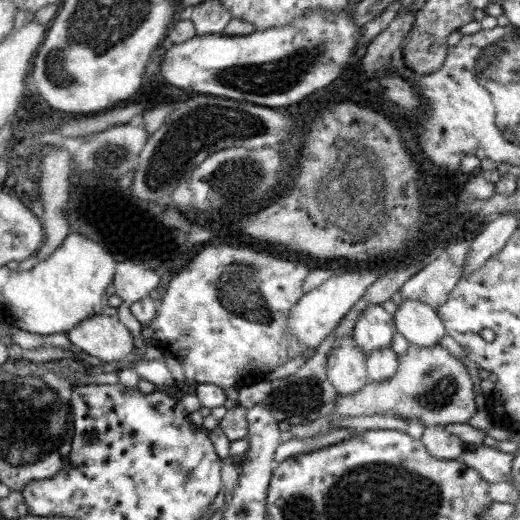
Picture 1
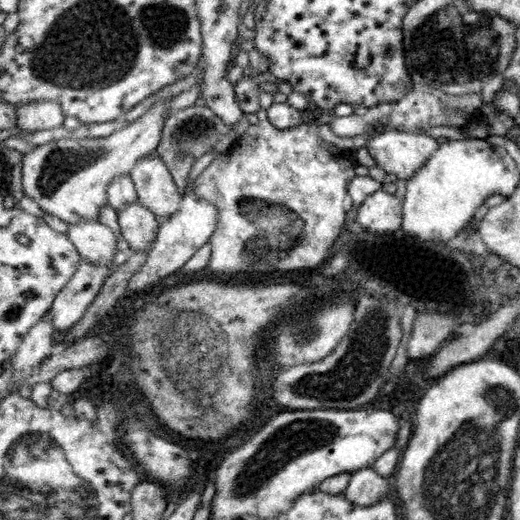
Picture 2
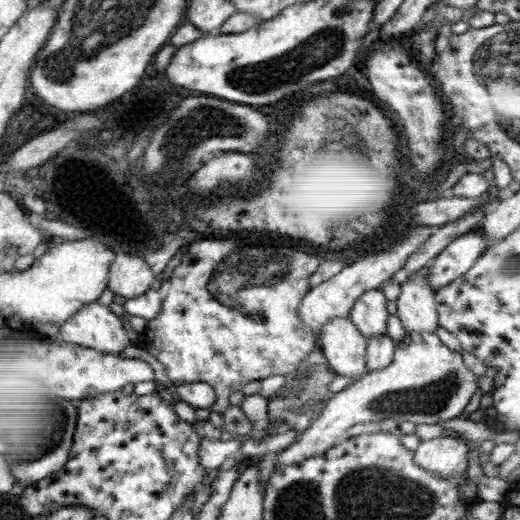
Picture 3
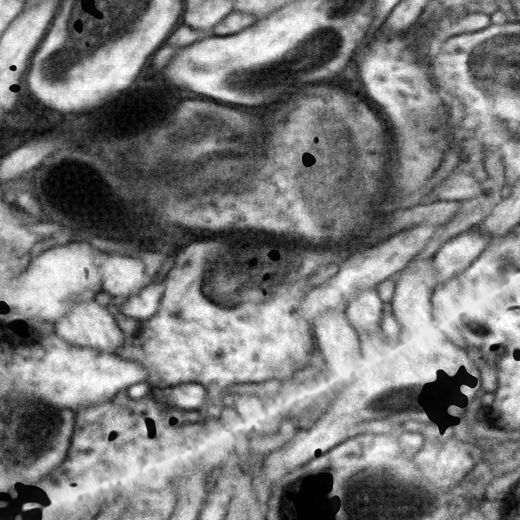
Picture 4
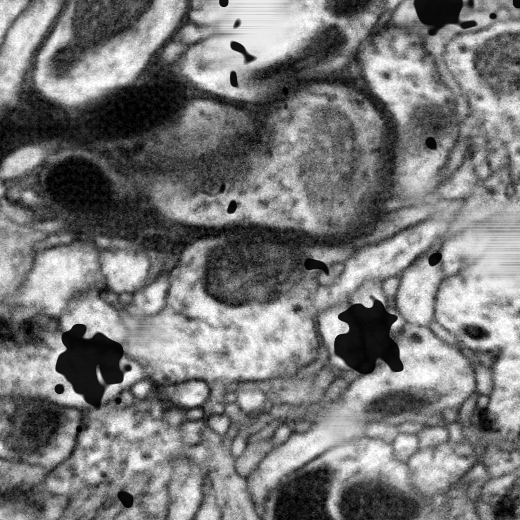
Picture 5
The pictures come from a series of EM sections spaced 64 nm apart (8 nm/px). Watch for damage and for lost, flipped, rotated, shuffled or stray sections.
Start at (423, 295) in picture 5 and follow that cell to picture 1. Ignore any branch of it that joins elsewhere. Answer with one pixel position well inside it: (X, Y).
(419, 323)

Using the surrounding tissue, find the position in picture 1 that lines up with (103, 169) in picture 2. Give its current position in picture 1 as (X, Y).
(392, 384)

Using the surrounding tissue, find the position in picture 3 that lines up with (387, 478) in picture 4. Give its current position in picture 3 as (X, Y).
(382, 480)

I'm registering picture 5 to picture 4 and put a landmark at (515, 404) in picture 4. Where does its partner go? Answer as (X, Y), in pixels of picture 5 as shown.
(510, 406)

